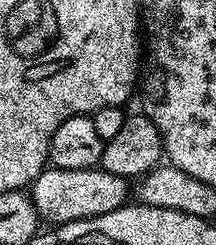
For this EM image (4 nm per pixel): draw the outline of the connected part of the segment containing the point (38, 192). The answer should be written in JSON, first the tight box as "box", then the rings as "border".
{"box":[31,167,131,227],"border":[[[46,167],[33,181],[31,196],[38,218],[42,222],[50,221],[48,224],[56,227],[58,225],[66,225],[72,221],[82,221],[83,219],[91,219],[99,215],[107,215],[107,211],[115,211],[130,200],[131,185],[126,178],[108,174],[107,171],[100,167],[95,169],[80,169],[79,171]]]}

